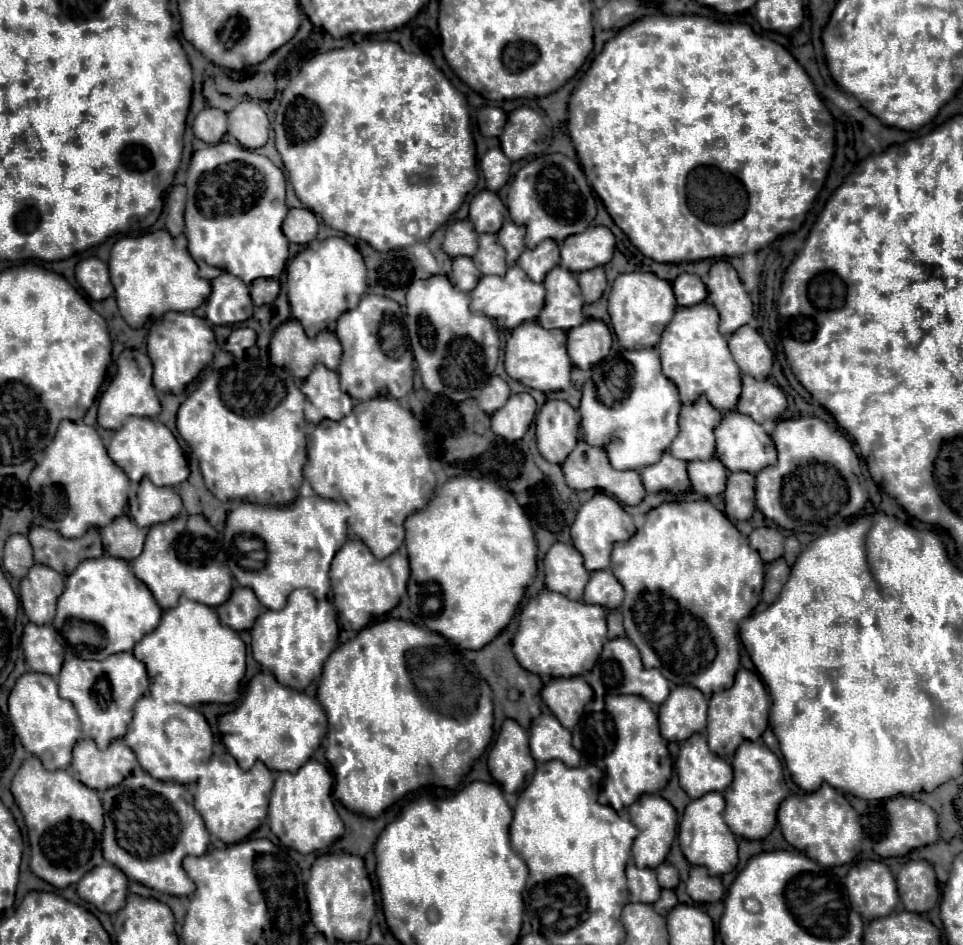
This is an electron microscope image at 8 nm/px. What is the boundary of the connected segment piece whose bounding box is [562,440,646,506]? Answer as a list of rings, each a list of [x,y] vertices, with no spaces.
[[[580,440],[580,444],[576,444],[576,448],[572,450],[572,456],[568,456],[568,460],[564,460],[562,464],[562,472],[566,478],[566,484],[574,490],[590,490],[590,488],[600,488],[610,496],[616,496],[618,502],[622,504],[640,504],[640,500],[646,496],[640,474],[636,470],[626,470],[626,472],[618,472],[610,466],[606,450],[604,448],[594,448],[588,446],[586,442]]]

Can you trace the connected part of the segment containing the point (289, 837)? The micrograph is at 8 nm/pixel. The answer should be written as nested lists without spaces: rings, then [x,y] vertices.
[[[308,760],[296,772],[278,774],[270,796],[268,822],[270,830],[284,846],[300,854],[310,854],[314,850],[334,844],[344,834],[344,824],[332,804],[332,782],[334,780],[328,768],[318,760]]]

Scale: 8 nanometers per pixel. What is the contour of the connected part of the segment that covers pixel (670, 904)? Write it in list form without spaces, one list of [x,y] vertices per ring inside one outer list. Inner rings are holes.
[[[662,890],[660,900],[654,902],[654,910],[656,910],[660,916],[666,916],[676,904],[678,904],[678,900],[676,900],[674,890]]]

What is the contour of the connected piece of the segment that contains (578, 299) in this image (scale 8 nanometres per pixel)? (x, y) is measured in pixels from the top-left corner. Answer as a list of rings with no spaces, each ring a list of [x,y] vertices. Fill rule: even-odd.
[[[562,266],[552,268],[544,280],[546,302],[538,316],[538,322],[544,328],[560,328],[570,330],[584,322],[582,316],[582,294],[578,280],[572,272]]]

